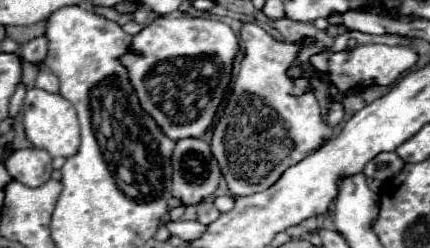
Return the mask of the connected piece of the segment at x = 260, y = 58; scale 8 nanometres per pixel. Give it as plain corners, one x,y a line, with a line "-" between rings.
255,23
243,25
241,41
245,47
241,73
233,83
233,93
211,141
211,151
221,165
231,195
235,197
265,191
287,167
311,155
333,135
321,117
313,91
299,97
293,97
287,91
291,79
285,75
285,69
295,61
303,45
277,43

